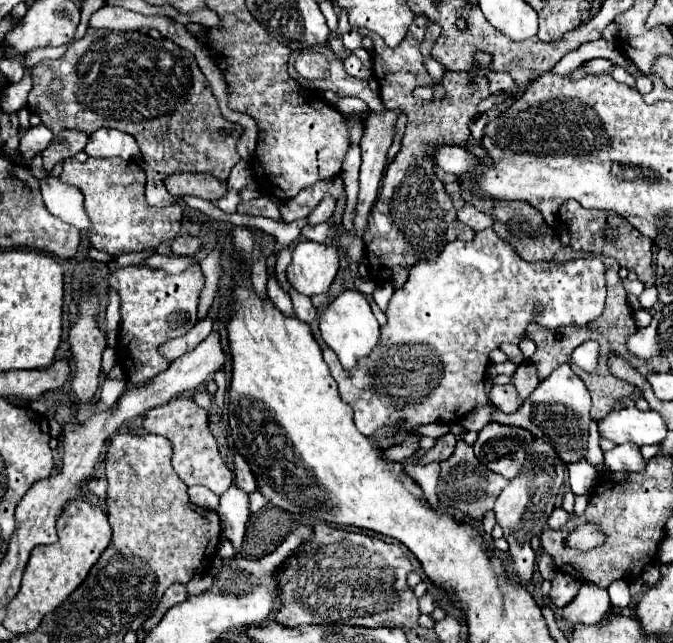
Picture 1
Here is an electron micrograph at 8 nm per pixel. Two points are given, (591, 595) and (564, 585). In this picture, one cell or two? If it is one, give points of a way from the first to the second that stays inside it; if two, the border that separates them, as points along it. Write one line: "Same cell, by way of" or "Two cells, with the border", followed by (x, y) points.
Two cells, with the border (559, 611), (576, 598), (583, 582)

